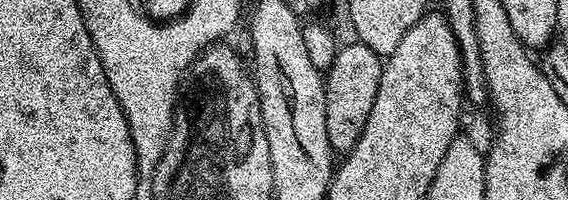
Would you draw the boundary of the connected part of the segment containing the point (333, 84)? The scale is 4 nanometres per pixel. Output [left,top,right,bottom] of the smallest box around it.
[324,40,383,152]

